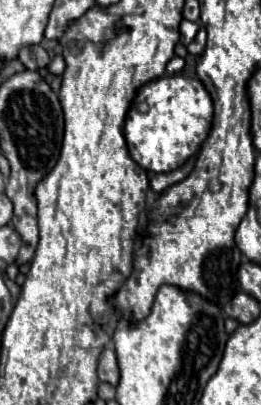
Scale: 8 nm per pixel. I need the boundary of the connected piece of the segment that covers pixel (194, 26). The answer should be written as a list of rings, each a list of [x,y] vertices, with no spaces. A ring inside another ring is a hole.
[[[183,19],[179,31],[181,31],[181,43],[183,43],[183,45],[189,45],[189,43],[195,39],[197,31],[199,31],[199,23],[193,23],[193,21]]]

